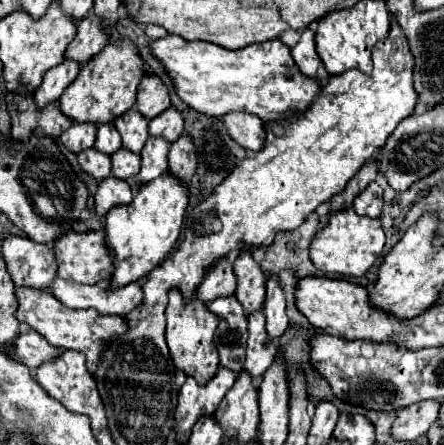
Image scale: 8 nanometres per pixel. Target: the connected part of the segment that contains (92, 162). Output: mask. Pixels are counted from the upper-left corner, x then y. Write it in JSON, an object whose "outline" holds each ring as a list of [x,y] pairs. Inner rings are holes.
{"outline":[[[96,148],[82,150],[78,154],[78,162],[84,172],[88,172],[94,178],[108,178],[112,174],[112,160],[108,154],[102,154]]]}

